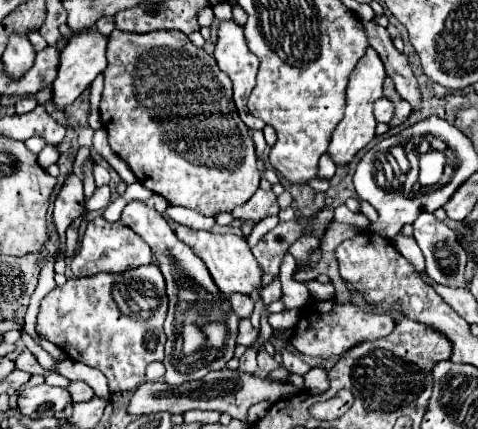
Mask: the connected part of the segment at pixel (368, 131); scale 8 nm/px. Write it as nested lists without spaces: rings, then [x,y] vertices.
[[[368,47],[366,53],[356,63],[356,67],[354,67],[350,79],[348,79],[346,113],[344,113],[342,121],[338,123],[338,127],[334,129],[334,135],[332,135],[332,141],[330,141],[328,153],[332,155],[332,159],[336,161],[336,165],[350,163],[352,157],[374,139],[374,135],[376,135],[376,119],[372,115],[372,107],[374,107],[374,101],[378,97],[382,97],[384,77],[386,77],[386,71],[384,71],[384,65],[382,65],[378,53]]]

